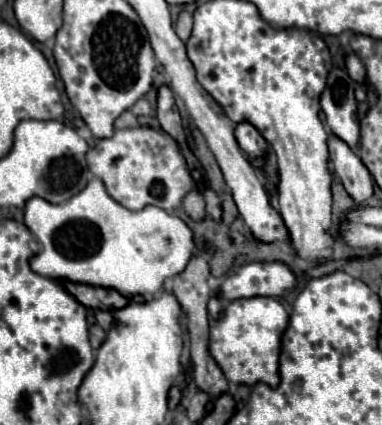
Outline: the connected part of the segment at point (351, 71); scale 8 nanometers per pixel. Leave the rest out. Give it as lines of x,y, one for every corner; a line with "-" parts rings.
346,53
344,63
346,63
346,71
348,71
348,75
350,75
356,83
364,83
364,81
366,81
366,69
364,69
362,61
360,61
354,53

